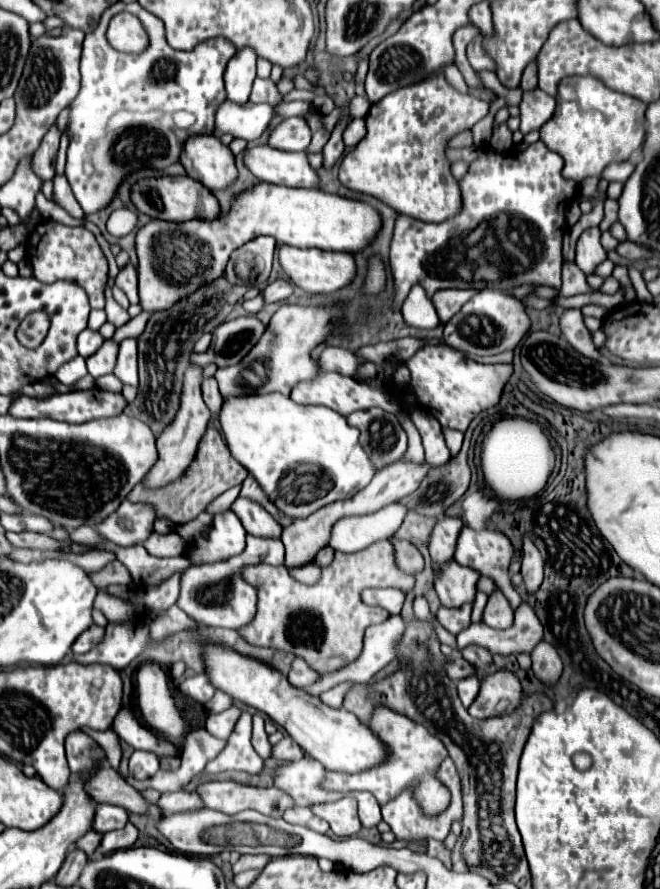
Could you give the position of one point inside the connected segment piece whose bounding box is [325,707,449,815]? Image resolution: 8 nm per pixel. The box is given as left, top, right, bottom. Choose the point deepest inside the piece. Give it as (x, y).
(415, 754)

